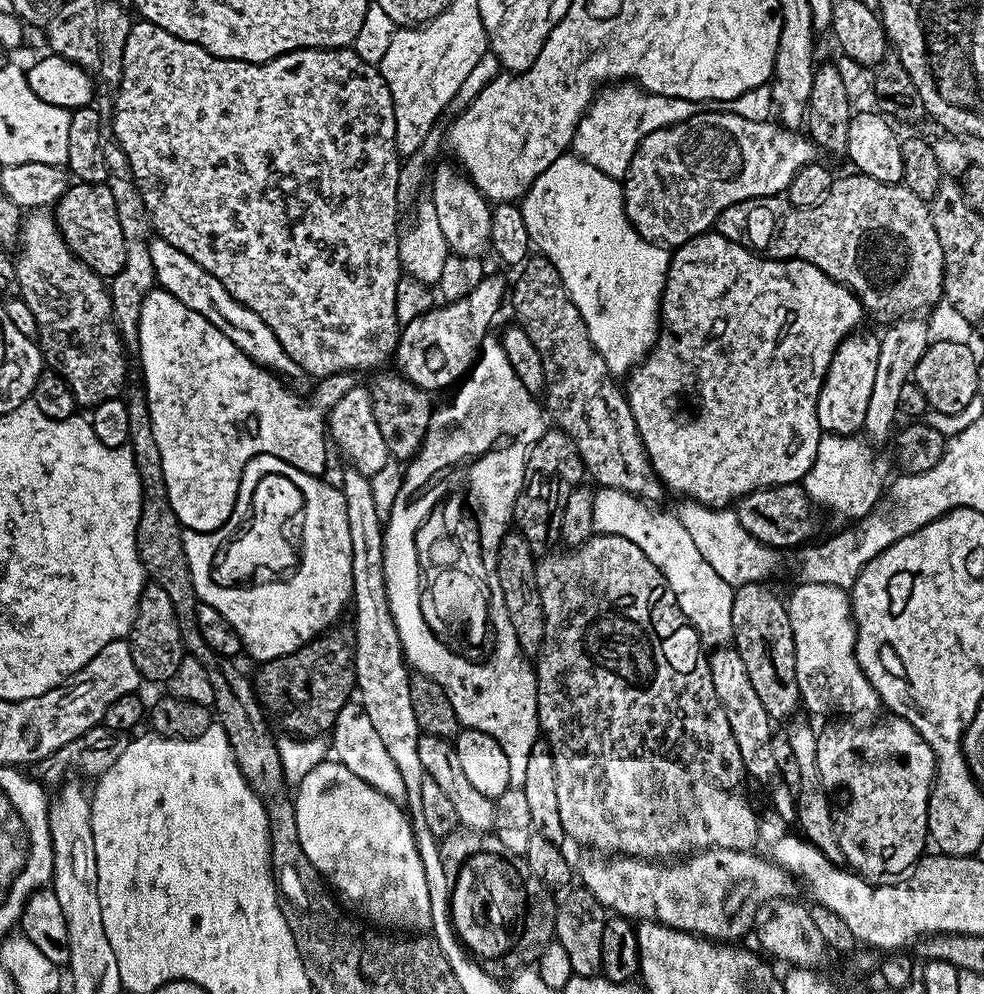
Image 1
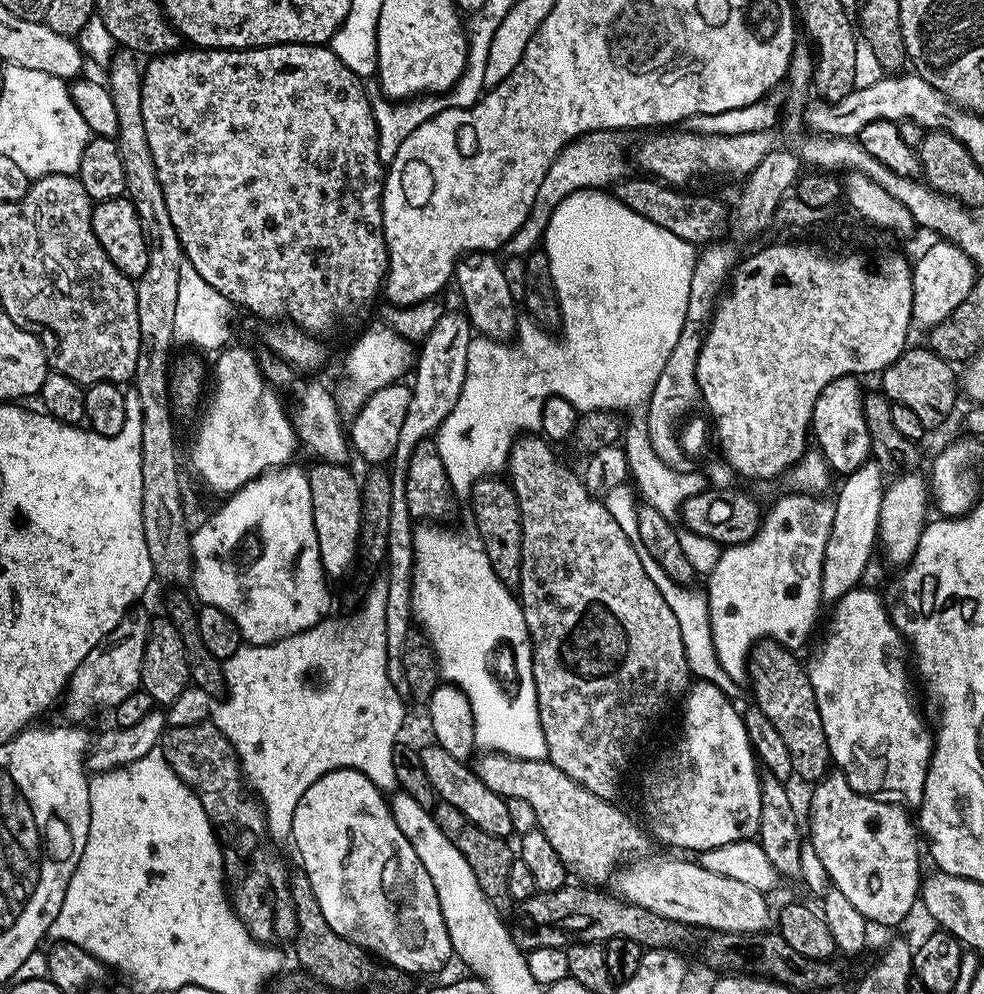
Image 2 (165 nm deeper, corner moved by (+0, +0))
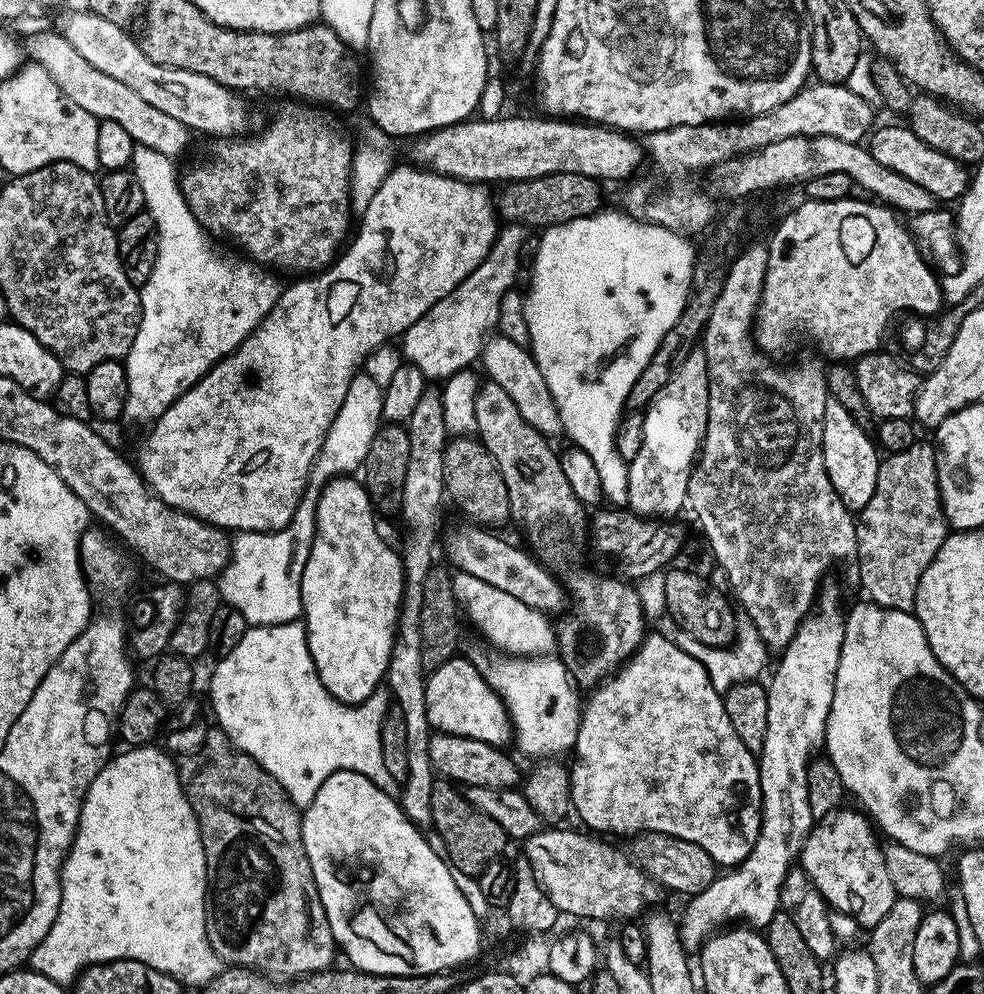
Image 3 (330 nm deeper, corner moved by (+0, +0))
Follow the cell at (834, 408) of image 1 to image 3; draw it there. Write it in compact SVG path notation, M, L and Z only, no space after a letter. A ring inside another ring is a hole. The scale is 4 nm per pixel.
M829 399L824 415L822 442L824 443L826 474L830 478L834 490L840 495L840 501L850 510L865 508L874 494L874 486L878 482L878 470L882 459L873 437L865 429L860 428L858 422L854 422L854 418L846 410L846 406Z

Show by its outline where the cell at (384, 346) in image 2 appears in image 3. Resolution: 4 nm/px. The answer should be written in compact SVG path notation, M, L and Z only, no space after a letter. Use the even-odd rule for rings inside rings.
M359 372L351 380L350 387L346 390L346 398L339 407L327 431L326 438L316 456L315 463L309 472L308 480L316 480L320 472L324 472L324 481L333 479L336 475L349 475L359 471L363 467L366 454L369 453L370 444L374 440L382 424L382 402L384 401L383 389L374 382L365 372Z

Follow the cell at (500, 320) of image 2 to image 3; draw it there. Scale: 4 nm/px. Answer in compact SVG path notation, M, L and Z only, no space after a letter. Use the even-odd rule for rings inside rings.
M499 334L489 335L484 341L483 364L488 371L487 379L498 382L498 386L502 386L506 394L510 394L514 406L518 406L522 413L522 418L526 418L526 422L530 422L534 430L538 430L546 438L552 438L555 432L561 431L558 406L550 394L550 386L546 386L546 378L542 370L538 370L538 362L525 345Z

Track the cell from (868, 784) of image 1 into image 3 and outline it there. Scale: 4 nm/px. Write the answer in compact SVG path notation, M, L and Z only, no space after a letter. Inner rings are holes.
M837 811L813 827L806 838L804 848L800 851L798 862L814 882L816 889L824 895L824 901L827 904L837 912L845 912L846 915L853 916L857 925L871 926L882 922L882 918L886 918L897 907L896 887L890 880L890 870L884 857L884 848L876 841L878 832L873 821L863 811L844 811Z

